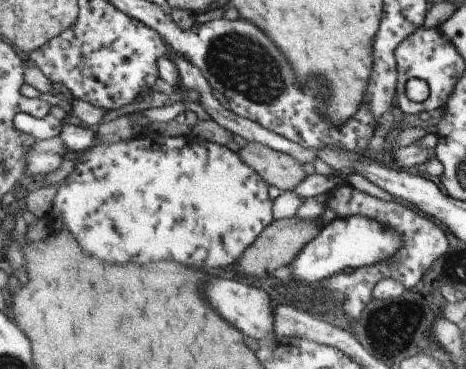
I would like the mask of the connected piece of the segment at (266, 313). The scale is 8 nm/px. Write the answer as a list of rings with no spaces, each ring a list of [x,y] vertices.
[[[216,279],[210,283],[206,295],[210,297],[212,305],[216,309],[220,309],[220,313],[232,321],[232,325],[236,325],[238,329],[242,329],[248,337],[254,339],[268,339],[272,340],[276,337],[274,333],[274,307],[275,303],[264,289],[236,281],[236,279]]]

